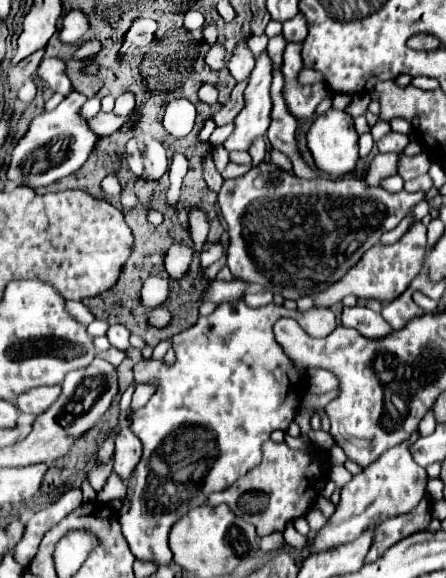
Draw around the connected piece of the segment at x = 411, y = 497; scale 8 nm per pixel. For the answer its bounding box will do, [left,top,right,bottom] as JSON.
[309,431,427,553]

